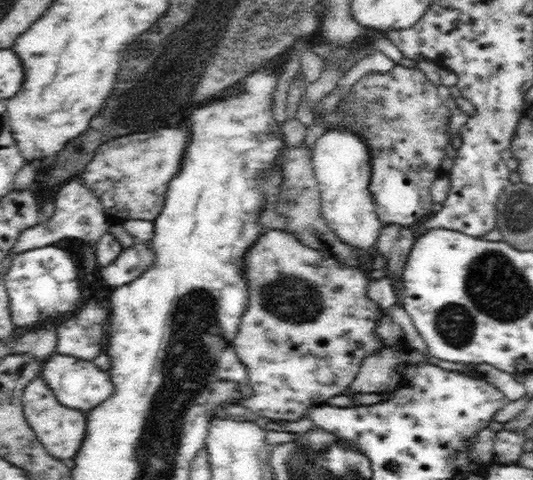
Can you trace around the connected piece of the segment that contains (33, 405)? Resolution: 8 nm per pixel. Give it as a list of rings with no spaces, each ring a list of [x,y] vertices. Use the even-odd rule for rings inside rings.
[[[40,374],[25,386],[22,398],[23,415],[28,426],[35,432],[45,451],[54,458],[73,458],[84,440],[87,412],[64,406],[58,402],[53,390]]]

